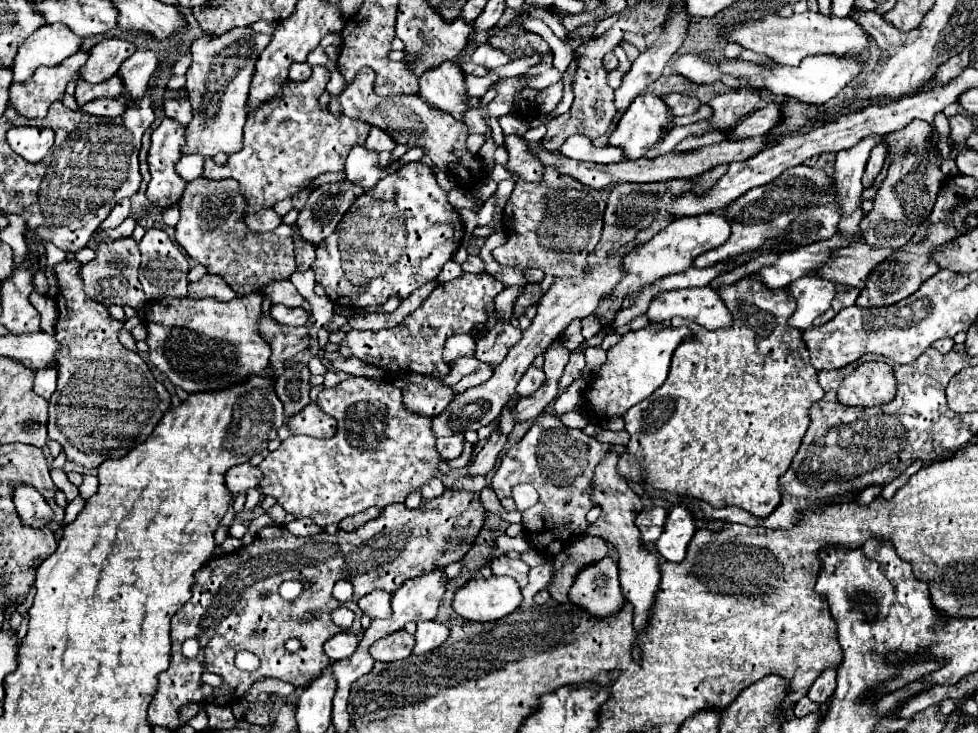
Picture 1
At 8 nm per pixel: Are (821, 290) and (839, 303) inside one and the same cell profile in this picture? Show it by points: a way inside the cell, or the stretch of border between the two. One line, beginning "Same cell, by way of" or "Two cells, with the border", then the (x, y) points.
Two cells, with the border (813, 326), (814, 320), (820, 314), (830, 309), (834, 298), (839, 292)

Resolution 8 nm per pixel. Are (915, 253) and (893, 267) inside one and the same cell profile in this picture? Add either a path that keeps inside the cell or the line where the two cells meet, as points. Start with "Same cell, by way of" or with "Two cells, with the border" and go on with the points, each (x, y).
Same cell, by way of (909, 269)

